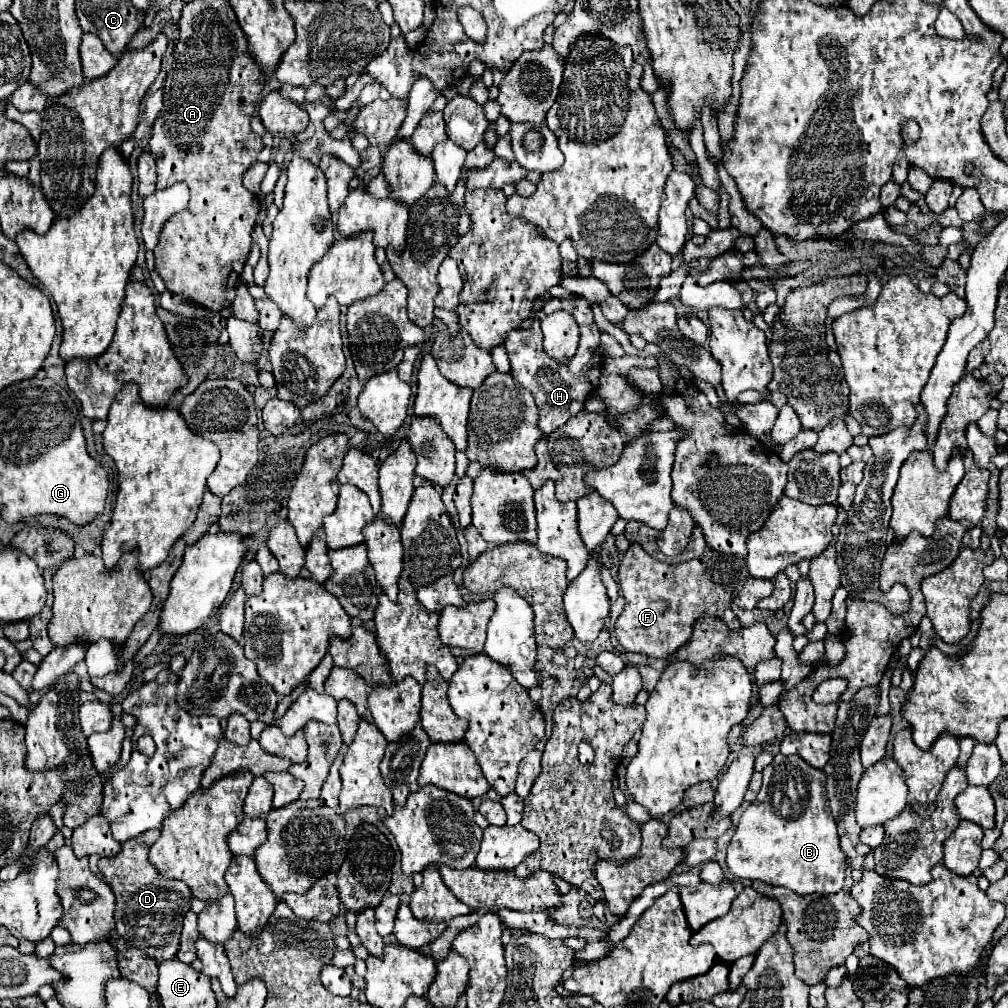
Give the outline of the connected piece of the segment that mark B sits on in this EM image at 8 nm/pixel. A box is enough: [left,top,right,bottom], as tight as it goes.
[727,755,845,893]

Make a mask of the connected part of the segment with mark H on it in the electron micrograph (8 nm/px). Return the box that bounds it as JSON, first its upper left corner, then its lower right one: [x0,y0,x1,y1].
[505,295,605,435]

